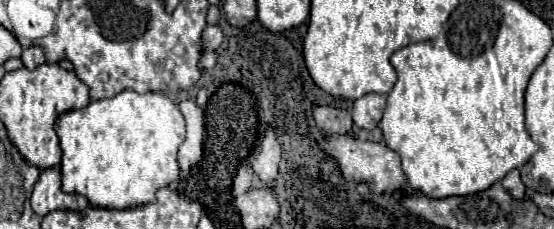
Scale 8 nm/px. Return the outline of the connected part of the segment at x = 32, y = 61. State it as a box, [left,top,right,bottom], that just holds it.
[22,47,46,69]

